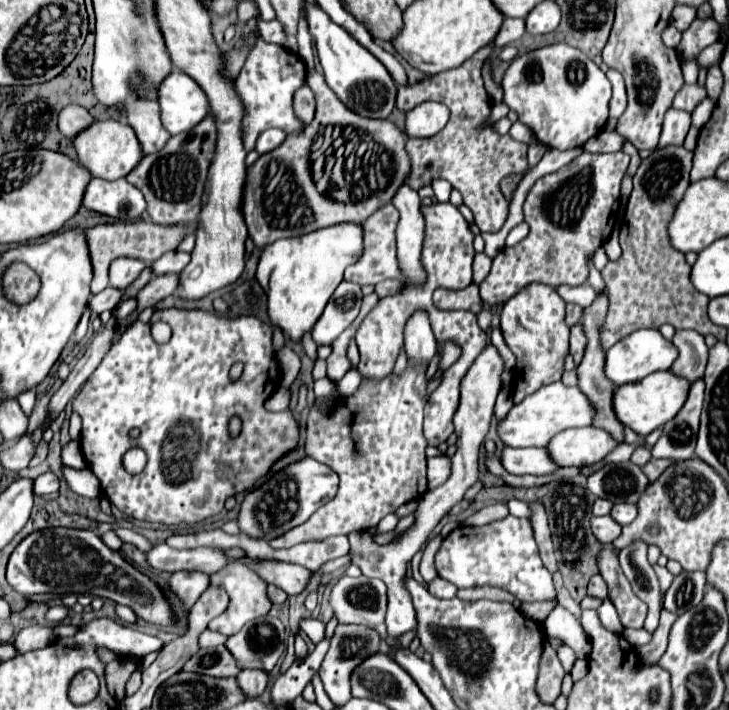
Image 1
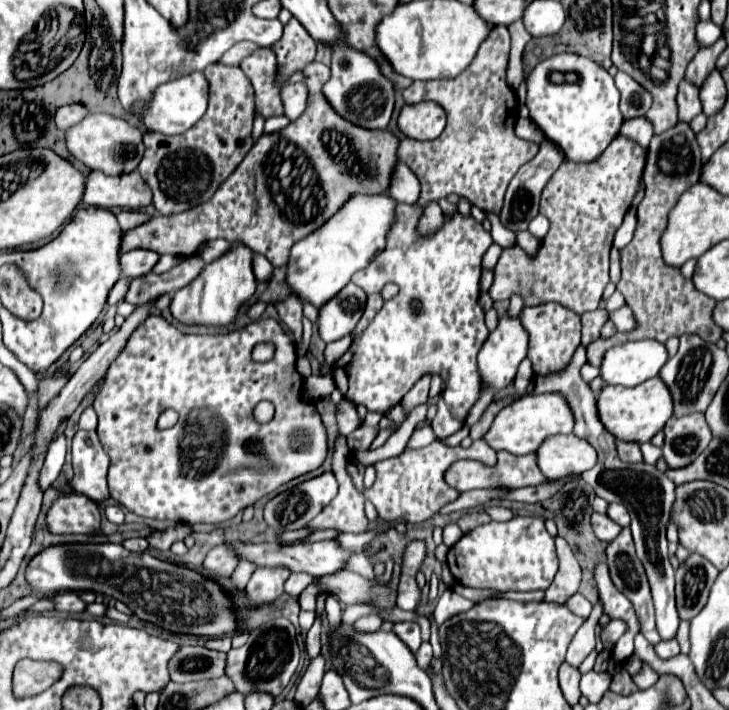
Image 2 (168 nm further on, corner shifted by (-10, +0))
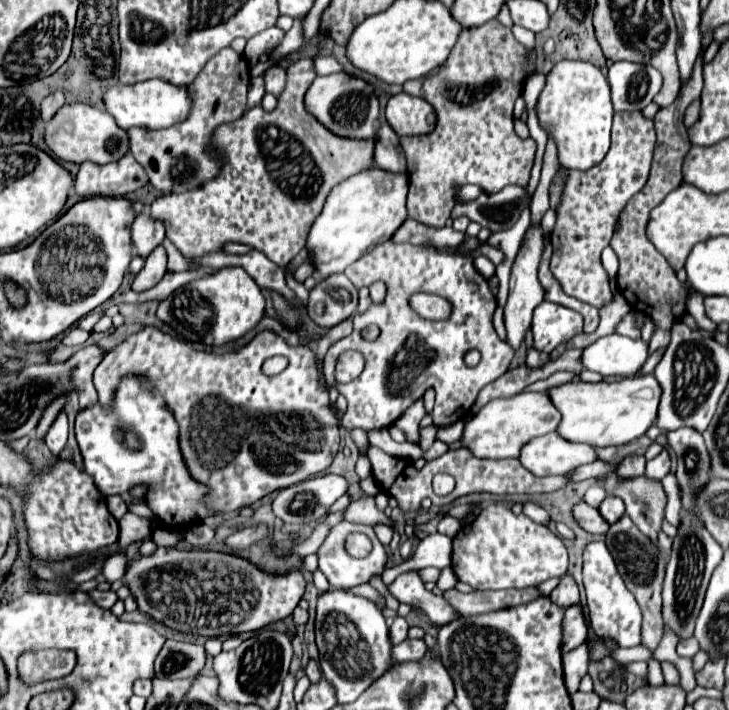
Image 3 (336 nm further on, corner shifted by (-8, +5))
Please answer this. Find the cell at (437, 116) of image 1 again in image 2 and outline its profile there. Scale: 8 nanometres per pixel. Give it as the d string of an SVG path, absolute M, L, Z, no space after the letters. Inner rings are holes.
M422 101L416 105L404 105L398 115L398 129L412 139L432 141L446 127L444 109L438 103Z

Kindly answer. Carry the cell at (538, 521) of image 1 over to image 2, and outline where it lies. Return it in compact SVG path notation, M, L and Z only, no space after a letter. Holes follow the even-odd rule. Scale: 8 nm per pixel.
M556 537L556 551L558 551L560 569L552 585L546 589L546 599L556 603L566 603L580 587L580 565L576 563L576 557L572 555L568 543L562 537Z

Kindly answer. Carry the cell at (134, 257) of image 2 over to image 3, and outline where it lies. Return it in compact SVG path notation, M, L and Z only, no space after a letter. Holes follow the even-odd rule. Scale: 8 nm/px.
M140 214L132 224L132 246L134 252L142 258L148 258L148 254L160 246L164 240L164 224L152 220L146 214Z

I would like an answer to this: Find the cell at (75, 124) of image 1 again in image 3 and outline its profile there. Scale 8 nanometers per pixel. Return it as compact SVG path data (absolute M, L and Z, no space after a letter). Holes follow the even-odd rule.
M54 92L42 100L42 118L48 122L66 104L64 92Z

